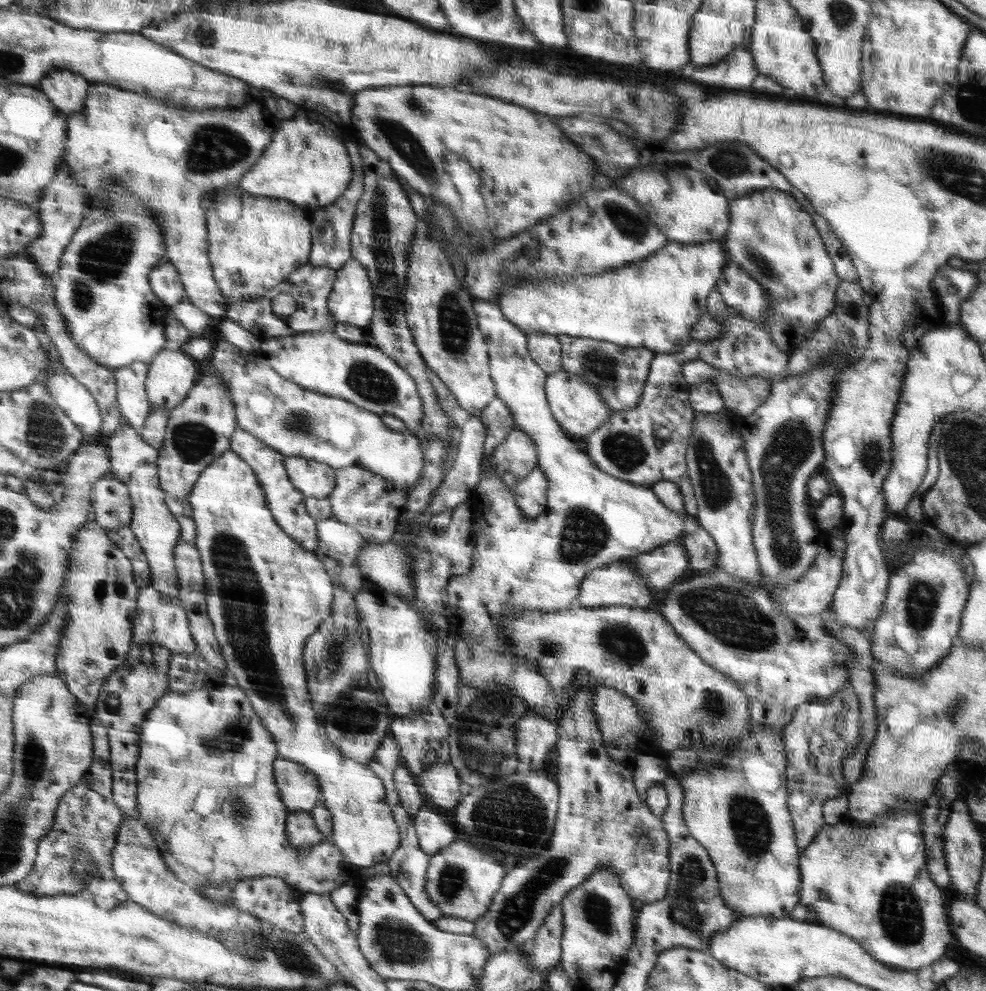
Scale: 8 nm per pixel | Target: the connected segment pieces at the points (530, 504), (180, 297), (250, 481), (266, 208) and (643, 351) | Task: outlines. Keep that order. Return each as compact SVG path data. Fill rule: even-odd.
M536 466L512 492L516 504L526 517L540 515L546 508L549 480L544 469Z
M164 262L158 266L151 274L153 290L160 300L163 300L168 306L180 304L187 300L187 290L184 284L179 267L172 262Z
M229 451L212 463L189 498L198 523L196 544L203 556L207 575L209 610L233 681L244 689L256 714L274 736L278 756L298 762L316 773L320 783L318 802L332 813L330 841L347 855L357 877L361 869L391 860L392 854L399 850L402 834L394 811L388 805L387 786L384 786L383 779L366 764L344 757L339 747L326 738L327 732L324 732L314 710L310 708L303 648L306 639L318 631L324 619L331 616L336 597L331 575L316 554L300 546L276 522L258 475L236 452Z
M239 190L238 194L240 195L240 219L236 224L232 225L221 220L216 205L210 205L207 210L210 258L214 265L216 280L220 283L224 296L228 298L230 304L262 297L264 293L271 292L276 285L286 281L296 269L310 262L312 246L310 222L298 205L294 206L284 198L254 196L242 190Z
M559 334L557 337L561 344L561 368L591 382L590 387L596 387L600 391L602 401L613 412L625 412L639 404L650 376L651 363L655 360L655 351L646 346L632 348L632 346L617 345L615 342L594 340L594 338L565 334Z

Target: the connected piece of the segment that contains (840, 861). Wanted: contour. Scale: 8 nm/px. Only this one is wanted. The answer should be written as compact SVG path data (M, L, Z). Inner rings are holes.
M922 805L910 811L886 813L874 819L870 825L860 828L847 820L838 824L826 823L814 840L799 852L802 870L802 889L799 903L810 908L819 918L820 925L831 927L850 935L873 956L883 958L892 969L917 971L940 961L946 946L952 940L951 918L942 888L932 881L927 866L927 843L924 842Z

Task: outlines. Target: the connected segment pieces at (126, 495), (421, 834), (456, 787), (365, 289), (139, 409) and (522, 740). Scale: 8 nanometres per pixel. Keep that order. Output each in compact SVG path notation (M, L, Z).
M113 473L95 484L92 500L97 510L95 515L102 526L120 529L131 526L135 520L135 502L131 490Z
M424 805L414 814L412 819L420 849L426 854L439 853L456 838L456 830L452 828L452 824L444 816L432 812Z
M450 762L428 765L428 769L422 772L418 782L422 792L438 806L454 808L462 799L461 780L456 767Z
M354 257L339 268L328 306L336 322L370 326L375 316L375 290L366 267Z
M139 360L115 371L122 415L138 430L146 427L152 415L147 389L151 370L152 362Z
M536 713L526 714L516 722L514 730L519 761L529 764L532 770L543 768L559 740L557 721L551 721Z

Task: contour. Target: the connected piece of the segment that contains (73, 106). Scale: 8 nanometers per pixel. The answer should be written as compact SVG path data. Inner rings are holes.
M70 70L49 75L40 88L64 112L77 113L88 105L92 82Z

